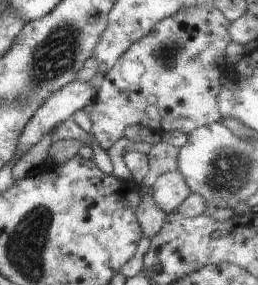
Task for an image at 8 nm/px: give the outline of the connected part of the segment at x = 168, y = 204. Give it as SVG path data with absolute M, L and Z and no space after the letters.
M178 170L162 174L151 183L151 196L154 203L164 213L177 213L192 193Z

